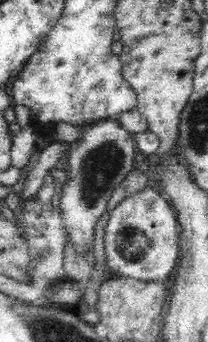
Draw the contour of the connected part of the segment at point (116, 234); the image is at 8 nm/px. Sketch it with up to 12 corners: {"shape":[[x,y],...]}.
{"shape":[[151,188],[109,212],[113,276],[165,282],[181,256],[179,222]]}

